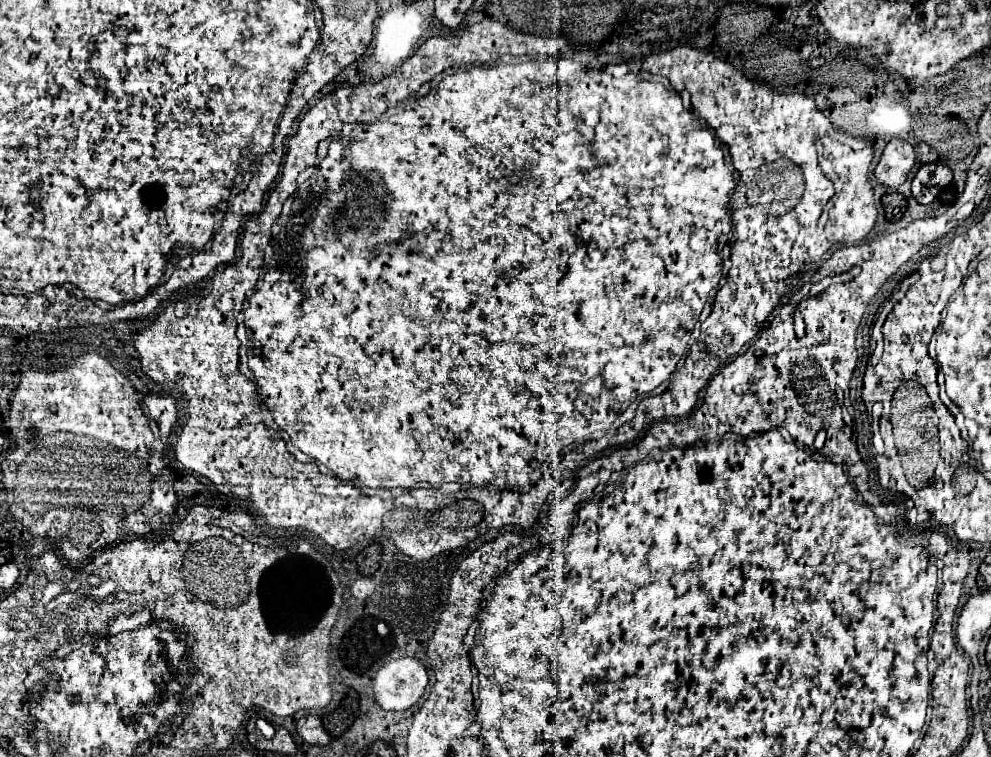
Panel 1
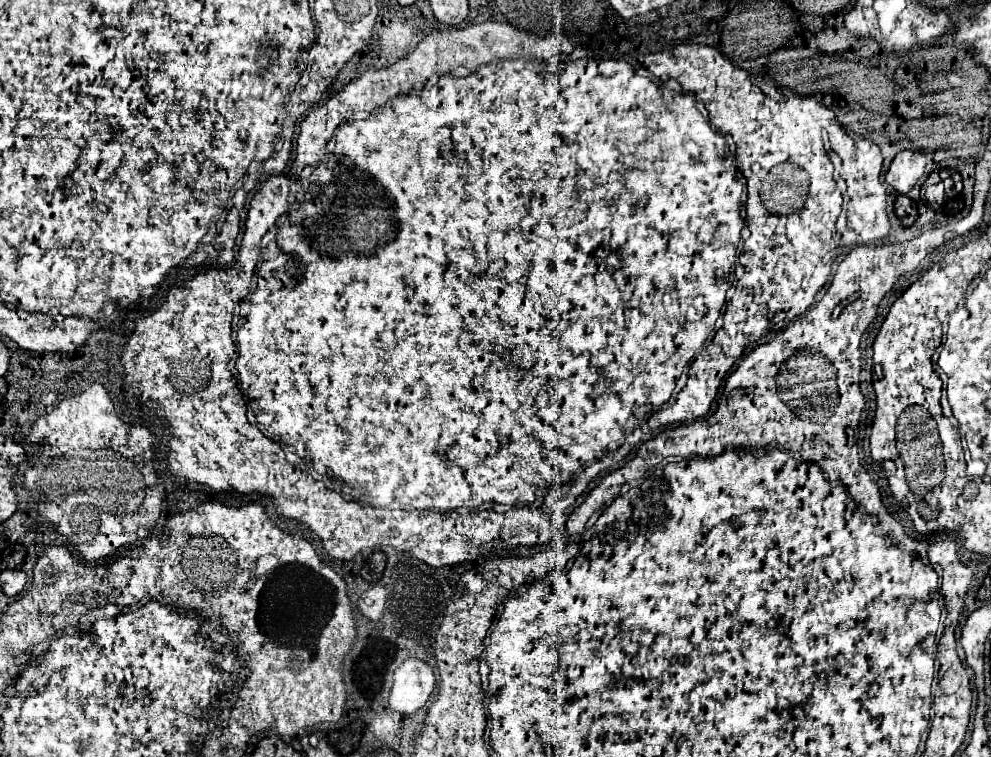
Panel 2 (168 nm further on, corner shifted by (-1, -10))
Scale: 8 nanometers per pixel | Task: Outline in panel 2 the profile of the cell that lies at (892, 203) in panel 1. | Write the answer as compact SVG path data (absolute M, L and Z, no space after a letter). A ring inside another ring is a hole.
M900 194L897 196L894 210L904 227L910 227L918 218L918 210L914 207L914 202L908 196Z

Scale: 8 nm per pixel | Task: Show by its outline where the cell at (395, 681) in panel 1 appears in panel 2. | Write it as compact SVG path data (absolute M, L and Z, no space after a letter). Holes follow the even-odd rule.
M410 658L394 672L390 708L402 714L414 714L428 702L434 686L436 678L432 668L422 660Z

